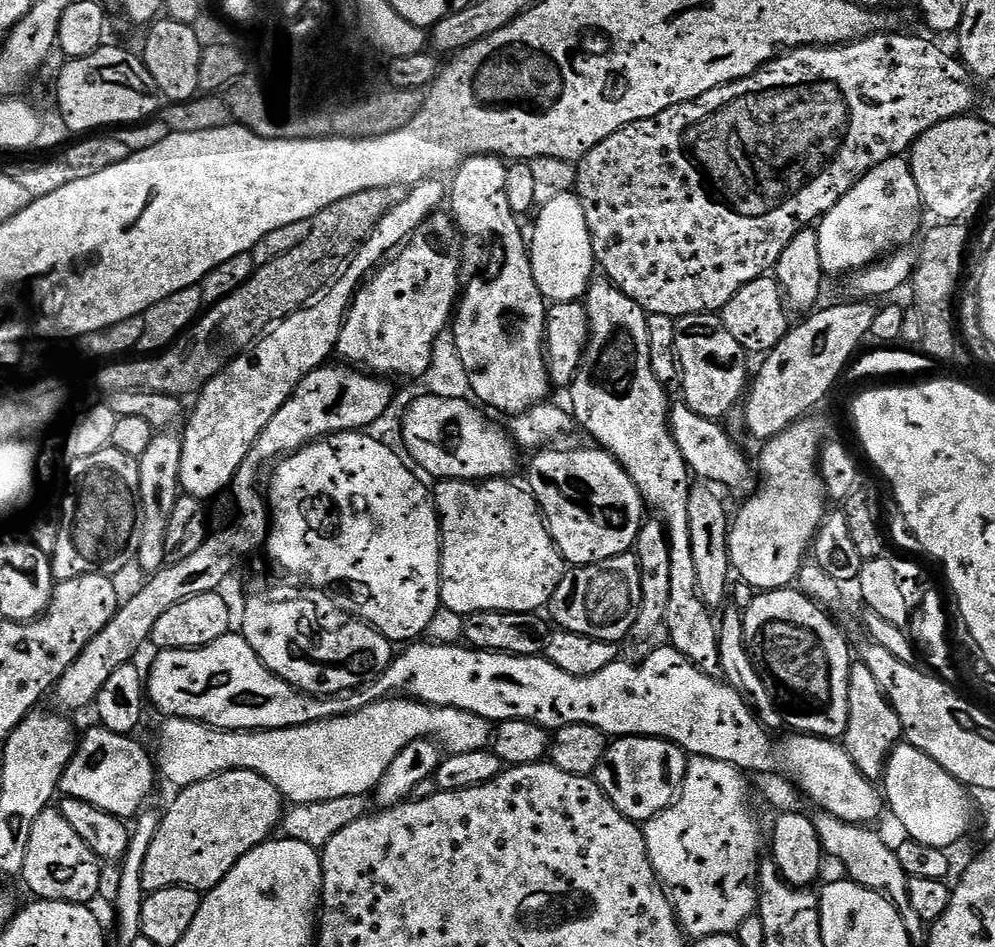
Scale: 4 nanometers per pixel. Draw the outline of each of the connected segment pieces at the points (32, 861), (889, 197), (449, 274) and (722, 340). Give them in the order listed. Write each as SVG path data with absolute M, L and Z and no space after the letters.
M49 806L45 812L38 814L34 827L30 829L30 846L26 846L22 873L22 881L33 892L33 897L91 905L98 896L101 865L90 846L78 838L74 826L62 818L59 807Z
M907 159L879 163L860 179L817 223L818 255L825 275L851 274L911 245L924 215L918 184Z
M437 210L426 227L361 287L348 307L344 329L336 343L335 355L341 356L341 361L381 378L426 376L435 339L449 327L462 295L459 258L440 256L440 244L452 248L456 236L455 220L447 211Z
M717 313L690 314L676 320L676 358L678 385L684 391L682 400L690 406L690 410L702 418L720 422L736 403L741 403L750 380L749 357L738 346L730 330L726 330L723 319Z

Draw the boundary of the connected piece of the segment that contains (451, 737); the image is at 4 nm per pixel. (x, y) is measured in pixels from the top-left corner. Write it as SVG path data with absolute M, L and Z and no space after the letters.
M389 698L377 700L349 716L336 716L333 720L323 720L313 724L300 724L296 728L273 728L254 732L222 732L199 724L193 720L183 720L177 716L167 717L160 728L160 753L154 760L158 772L179 790L194 782L202 782L220 772L230 770L254 770L262 774L280 791L285 801L293 805L326 802L328 799L364 796L371 793L376 783L386 774L390 762L398 758L400 751L410 742L431 738L439 742L449 753L469 752L479 748L488 748L493 725L469 712L457 708L435 708L433 704L420 704L417 700Z

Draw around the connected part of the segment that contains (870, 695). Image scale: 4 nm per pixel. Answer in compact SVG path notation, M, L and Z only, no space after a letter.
M853 663L848 676L848 728L842 737L844 749L868 780L879 781L883 777L888 758L901 743L902 729L898 714L878 686L878 678L865 664Z

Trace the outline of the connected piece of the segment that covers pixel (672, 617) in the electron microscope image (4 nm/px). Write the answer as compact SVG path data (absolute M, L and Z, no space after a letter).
M607 278L593 279L588 286L588 294L586 297L586 307L588 309L588 347L584 349L584 357L580 360L580 365L573 376L570 385L570 393L572 392L572 404L570 403L570 411L574 417L575 423L580 424L593 436L595 443L604 451L610 453L617 462L624 467L626 474L629 475L637 491L640 492L640 497L643 498L645 505L649 509L652 508L659 516L665 528L668 530L668 541L670 542L670 598L668 599L668 619L666 624L667 635L672 635L670 640L671 647L677 648L683 656L687 658L698 670L702 670L707 676L719 677L720 670L720 655L718 654L718 642L716 641L716 630L718 627L717 621L703 620L700 616L695 616L696 611L701 611L702 605L695 595L680 592L680 588L689 587L690 582L694 581L694 550L690 550L690 518L688 517L688 493L690 491L690 473L686 462L682 458L682 454L678 450L678 442L674 442L672 437L672 428L668 425L668 414L670 411L670 399L666 393L665 385L661 384L660 379L654 374L654 370L650 366L650 330L648 329L648 313L644 311L643 306L638 302L634 302L634 298L626 298L626 294L622 294L622 290L618 290L612 284L612 281Z

